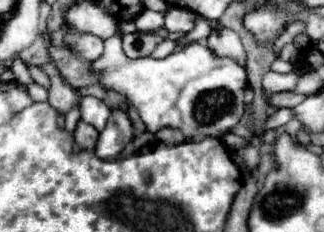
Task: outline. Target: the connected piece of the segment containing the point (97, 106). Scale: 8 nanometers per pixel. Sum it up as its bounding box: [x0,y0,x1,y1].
[80,96,110,132]

